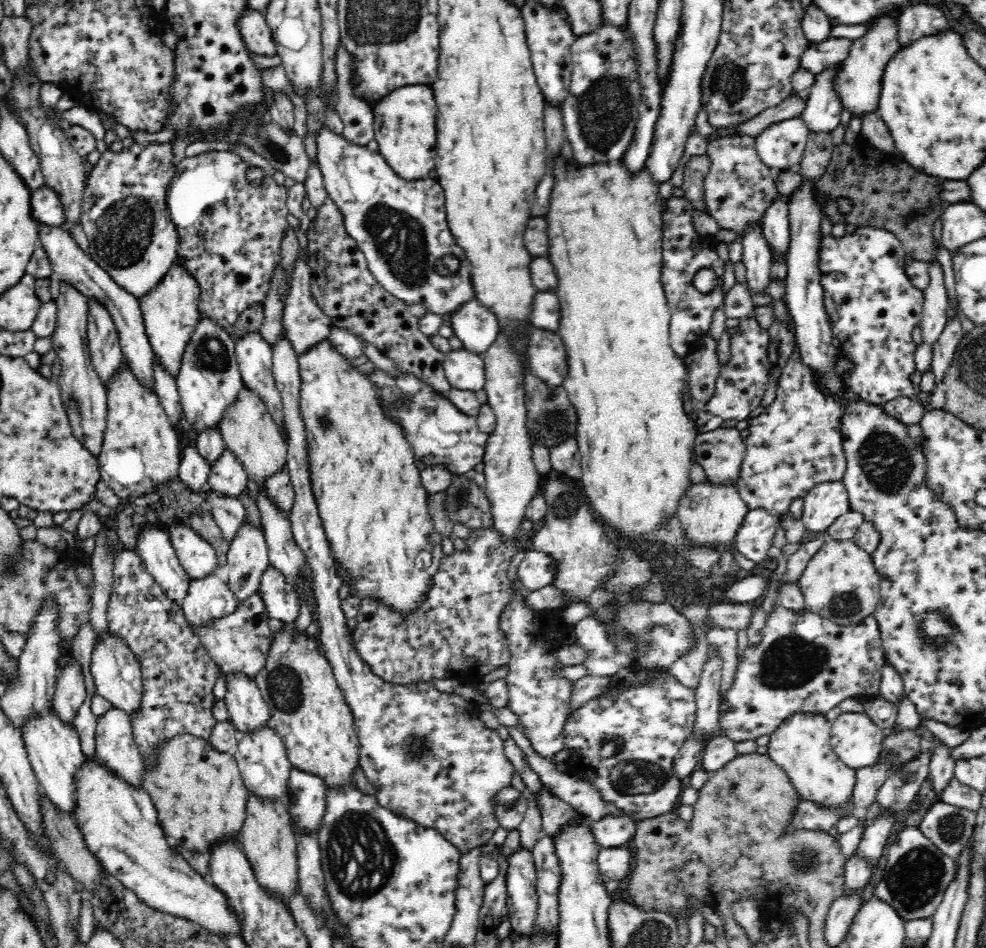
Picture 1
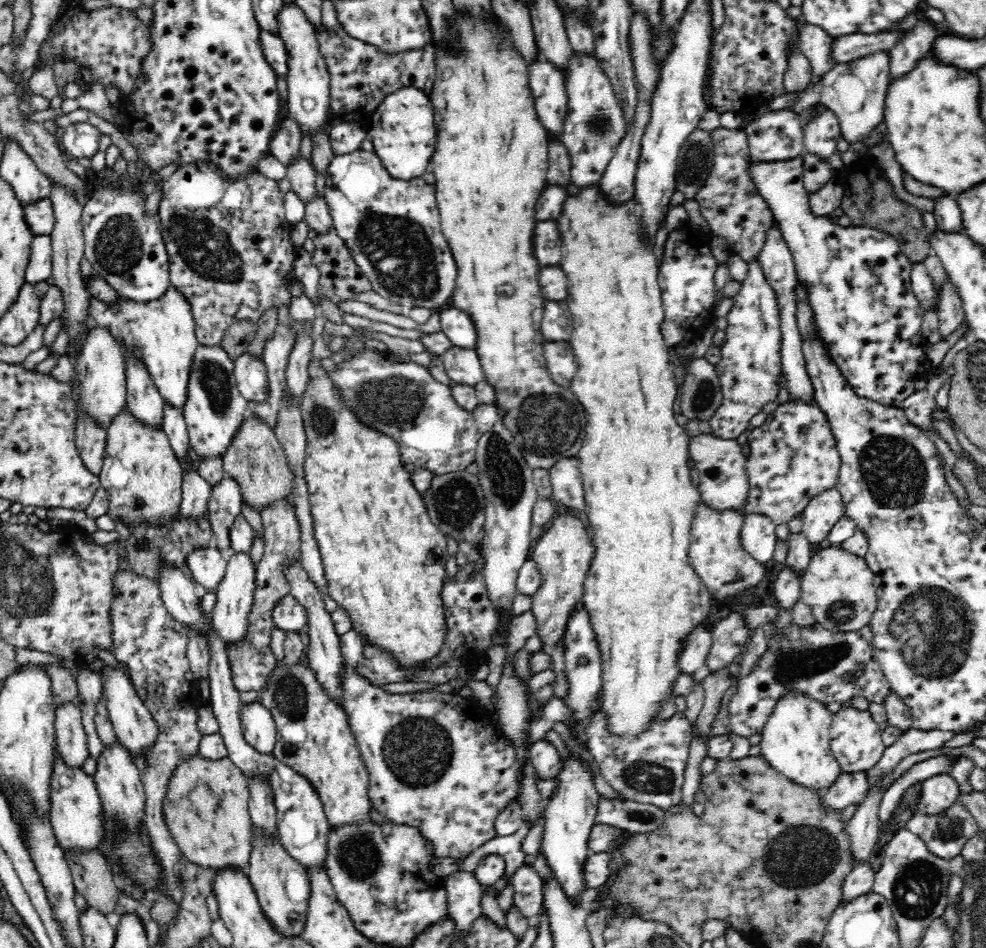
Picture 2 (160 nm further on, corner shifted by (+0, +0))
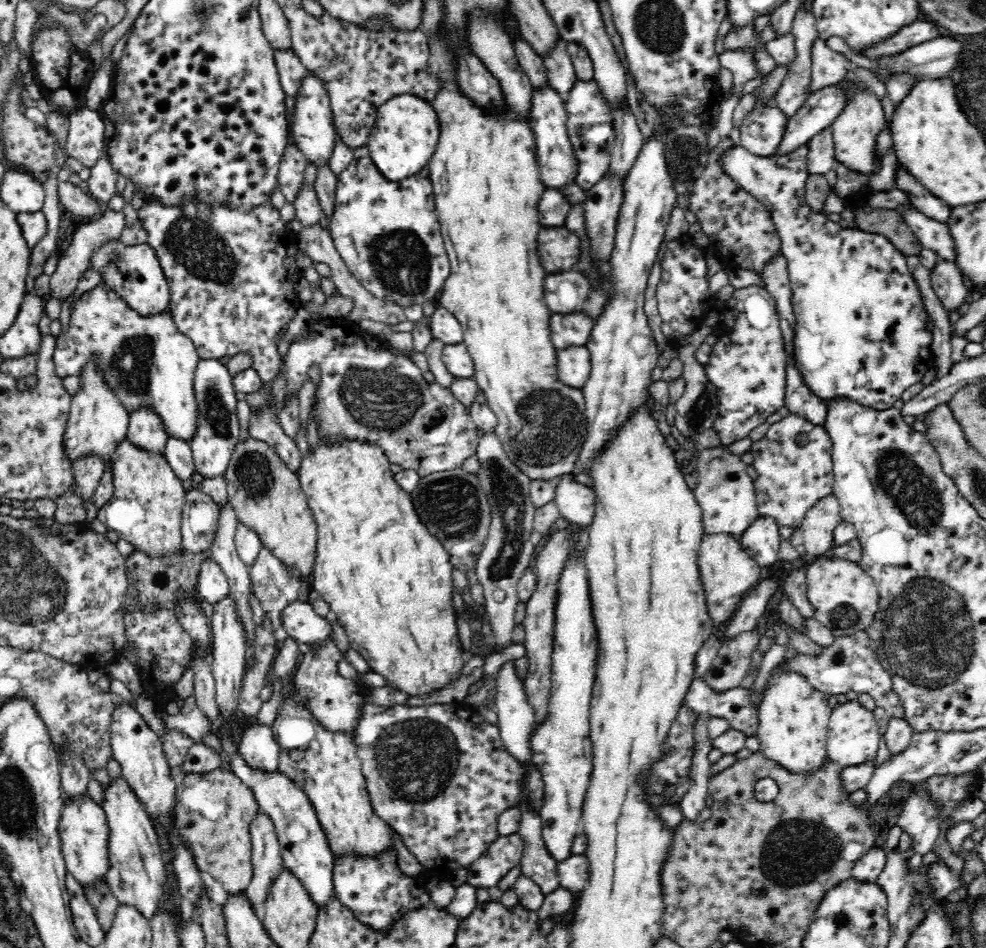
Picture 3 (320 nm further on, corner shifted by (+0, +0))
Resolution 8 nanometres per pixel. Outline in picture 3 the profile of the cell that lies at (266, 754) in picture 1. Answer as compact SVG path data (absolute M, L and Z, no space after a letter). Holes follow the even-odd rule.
M258 813L249 831L253 872L244 893L254 913L261 917L272 883L284 868L283 858L273 821L266 813Z

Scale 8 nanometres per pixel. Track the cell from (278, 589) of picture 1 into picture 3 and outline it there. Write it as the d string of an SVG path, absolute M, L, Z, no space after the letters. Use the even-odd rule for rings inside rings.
M296 600L281 611L282 624L296 642L314 646L331 639L333 633L331 616L322 617L314 613L311 601L302 603Z

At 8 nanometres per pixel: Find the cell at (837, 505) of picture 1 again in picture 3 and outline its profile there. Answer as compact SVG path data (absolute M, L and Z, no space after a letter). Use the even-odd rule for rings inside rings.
M833 494L818 501L797 527L803 534L802 548L805 552L815 557L830 555L835 546L833 530L842 521L840 505Z

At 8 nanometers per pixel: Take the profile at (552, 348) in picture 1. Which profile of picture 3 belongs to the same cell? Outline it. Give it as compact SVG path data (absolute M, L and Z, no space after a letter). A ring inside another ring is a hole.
M575 346L557 352L557 371L560 382L574 388L582 388L591 372L588 347Z

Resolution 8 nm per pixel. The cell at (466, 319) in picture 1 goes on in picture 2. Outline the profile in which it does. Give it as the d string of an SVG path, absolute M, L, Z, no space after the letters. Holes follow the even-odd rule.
M448 306L438 310L441 331L452 345L472 348L476 345L477 333L470 315L456 307Z

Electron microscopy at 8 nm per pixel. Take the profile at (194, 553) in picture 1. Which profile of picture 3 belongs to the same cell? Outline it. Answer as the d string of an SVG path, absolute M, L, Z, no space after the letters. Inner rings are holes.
M212 558L201 564L197 585L199 599L204 599L211 605L215 605L229 594L228 577Z

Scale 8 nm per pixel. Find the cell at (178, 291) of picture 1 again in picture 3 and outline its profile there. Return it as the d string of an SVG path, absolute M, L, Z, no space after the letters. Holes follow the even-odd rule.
M101 281L91 290L81 294L78 300L74 302L68 324L68 330L61 333L57 338L55 351L53 352L52 358L54 363L54 371L56 371L56 375L58 375L59 378L65 376L80 376L83 368L92 363L92 365L94 365L94 369L96 369L96 373L100 373L100 375L104 377L104 383L106 383L106 385L114 391L114 395L118 397L118 401L120 401L122 406L124 406L124 409L128 411L128 416L130 413L146 407L146 409L150 409L150 411L154 411L156 415L160 416L162 427L164 427L164 431L166 431L168 438L172 437L174 439L186 441L187 443L190 442L191 438L194 436L195 430L198 428L198 401L194 390L194 375L200 357L198 356L196 347L194 347L192 340L177 330L177 327L174 325L174 321L172 321L170 311L166 310L159 315L144 317L132 309L132 307L130 307L130 305L128 305L123 298L120 298L114 289L109 288L108 285Z

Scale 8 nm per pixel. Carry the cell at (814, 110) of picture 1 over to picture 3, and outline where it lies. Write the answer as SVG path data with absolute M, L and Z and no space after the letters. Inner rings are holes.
M826 127L807 142L809 148L807 167L810 175L824 175L836 166L834 139L830 130L831 127Z

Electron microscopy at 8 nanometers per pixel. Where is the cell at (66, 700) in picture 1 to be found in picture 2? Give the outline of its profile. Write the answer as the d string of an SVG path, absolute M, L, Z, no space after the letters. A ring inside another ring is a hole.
M66 704L56 710L55 752L62 757L64 765L72 769L82 769L89 757L81 708L74 704Z

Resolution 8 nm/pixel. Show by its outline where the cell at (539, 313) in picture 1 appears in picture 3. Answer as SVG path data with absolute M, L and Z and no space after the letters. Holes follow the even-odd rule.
M551 313L550 331L557 350L584 346L589 342L594 320L586 313Z

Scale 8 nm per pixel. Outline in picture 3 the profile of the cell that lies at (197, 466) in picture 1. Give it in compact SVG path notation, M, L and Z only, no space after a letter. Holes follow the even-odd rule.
M188 488L181 514L183 551L198 554L213 546L218 528L219 508L212 497L199 488Z

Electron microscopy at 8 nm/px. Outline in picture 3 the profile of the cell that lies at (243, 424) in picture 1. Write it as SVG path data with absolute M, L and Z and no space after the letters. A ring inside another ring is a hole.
M252 437L245 443L238 443L223 480L226 481L228 502L234 509L238 522L256 532L262 547L272 551L272 555L276 555L283 565L288 568L294 567L300 573L300 580L305 581L311 578L317 555L317 522L309 508L306 495L301 489L299 476L284 465L284 461L280 459L280 455L274 448L268 443Z

